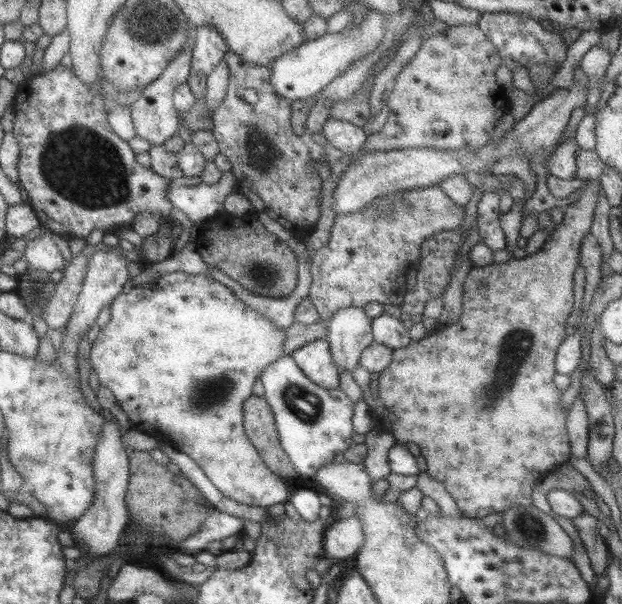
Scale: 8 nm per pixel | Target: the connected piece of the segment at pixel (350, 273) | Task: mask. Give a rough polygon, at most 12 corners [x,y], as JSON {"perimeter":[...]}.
{"perimeter":[[437,184],[387,215],[336,217],[307,297],[328,322],[400,308],[420,245],[464,208]]}

